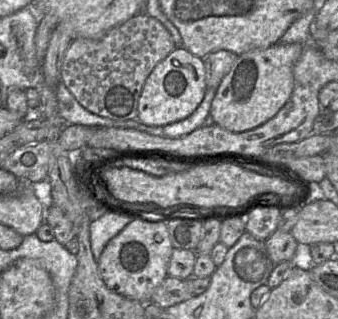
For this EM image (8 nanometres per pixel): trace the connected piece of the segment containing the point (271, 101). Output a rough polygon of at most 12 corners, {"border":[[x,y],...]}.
{"border":[[303,44],[239,55],[210,108],[241,133],[290,99]]}

